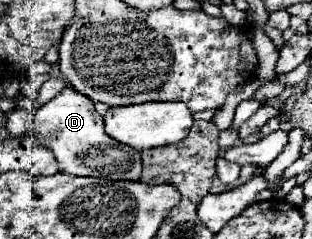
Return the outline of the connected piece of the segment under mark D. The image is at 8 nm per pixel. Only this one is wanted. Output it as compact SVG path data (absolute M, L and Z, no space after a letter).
M64 86L58 96L54 96L34 112L30 130L42 146L54 152L60 172L68 172L74 176L102 176L112 180L140 180L140 152L110 138L104 132L102 116L96 114L90 98L78 94L72 86Z

